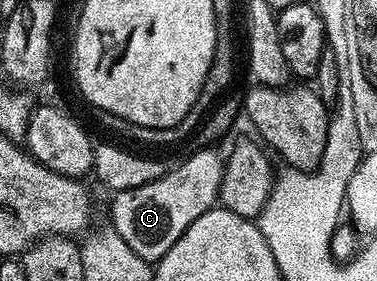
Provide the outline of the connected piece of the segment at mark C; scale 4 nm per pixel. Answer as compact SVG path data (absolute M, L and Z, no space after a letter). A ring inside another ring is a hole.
M216 150L193 151L193 156L186 157L177 168L169 167L163 176L146 182L146 186L122 190L111 197L111 227L144 260L155 262L162 259L166 250L170 250L170 246L182 238L190 222L198 222L202 214L217 207L224 160L212 151Z

